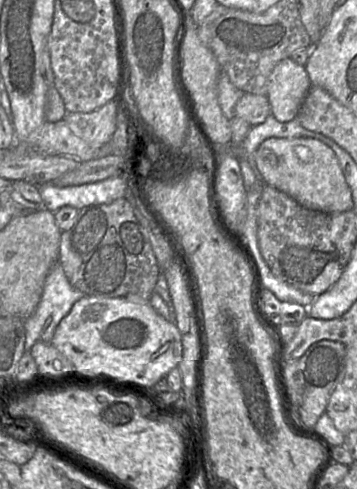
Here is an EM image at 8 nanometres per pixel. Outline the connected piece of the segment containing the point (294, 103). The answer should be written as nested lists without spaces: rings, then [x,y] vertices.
[[[291,57],[281,60],[270,76],[269,99],[271,114],[279,122],[289,122],[299,113],[312,84],[303,65]]]

